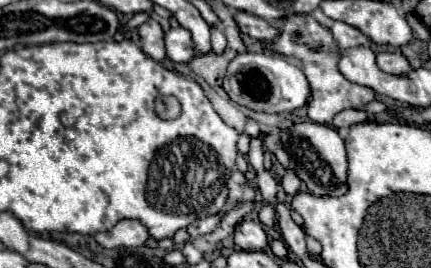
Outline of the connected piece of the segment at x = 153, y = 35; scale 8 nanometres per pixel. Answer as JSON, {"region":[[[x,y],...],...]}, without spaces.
{"region":[[[149,18],[145,24],[141,24],[139,38],[141,38],[143,52],[149,54],[153,60],[157,60],[157,62],[169,60],[165,54],[165,32],[157,20]]]}

